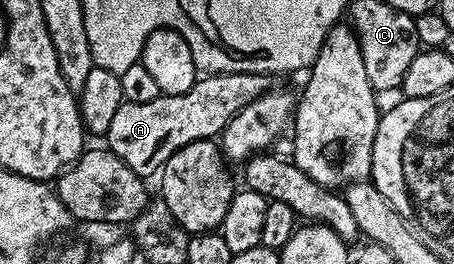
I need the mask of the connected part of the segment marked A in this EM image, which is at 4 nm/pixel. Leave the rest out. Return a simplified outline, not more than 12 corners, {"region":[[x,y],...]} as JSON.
{"region":[[268,73],[201,76],[185,94],[125,101],[106,135],[148,179],[216,139],[273,88]]}

